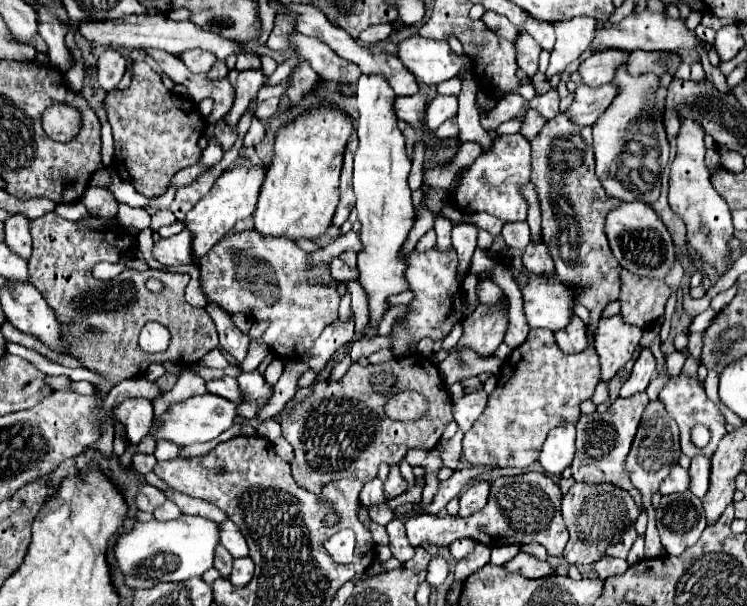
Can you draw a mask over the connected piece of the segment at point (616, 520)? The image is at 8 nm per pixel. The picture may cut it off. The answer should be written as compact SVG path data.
M574 482L562 498L562 516L570 532L570 540L564 548L564 560L574 566L592 566L606 556L606 548L620 542L622 532L630 528L638 518L638 506L630 492L614 488L610 484L584 484Z

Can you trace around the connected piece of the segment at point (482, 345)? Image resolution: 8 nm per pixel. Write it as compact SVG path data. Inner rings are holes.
M478 308L462 322L464 334L458 342L458 350L468 346L482 356L492 356L508 330L508 310L506 308Z

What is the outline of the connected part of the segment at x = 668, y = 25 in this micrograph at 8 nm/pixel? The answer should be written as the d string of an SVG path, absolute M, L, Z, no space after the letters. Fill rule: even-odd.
M640 12L640 14L630 14L628 18L624 18L622 22L614 24L612 28L604 28L600 26L596 30L596 38L592 42L592 50L606 50L606 48L618 48L618 50L664 50L664 52L678 52L680 48L696 48L698 38L692 30L688 30L684 26L682 20L670 20L666 18L662 12L654 14L654 12Z

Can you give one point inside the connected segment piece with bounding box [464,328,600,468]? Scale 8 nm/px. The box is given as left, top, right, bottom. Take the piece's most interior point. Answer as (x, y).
(540, 385)

